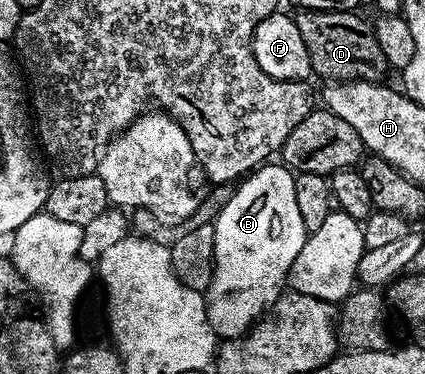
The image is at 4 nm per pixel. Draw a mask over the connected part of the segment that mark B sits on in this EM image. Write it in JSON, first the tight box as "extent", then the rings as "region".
{"extent":[214,162,306,323],"region":[[[279,162],[271,163],[261,165],[247,177],[241,178],[232,192],[230,201],[226,201],[226,205],[214,220],[216,252],[220,262],[234,280],[234,290],[231,292],[230,300],[232,299],[244,323],[254,322],[271,303],[279,301],[280,290],[283,289],[288,274],[291,271],[293,274],[294,268],[299,264],[300,254],[306,242],[306,232],[295,196],[296,175]]]}

